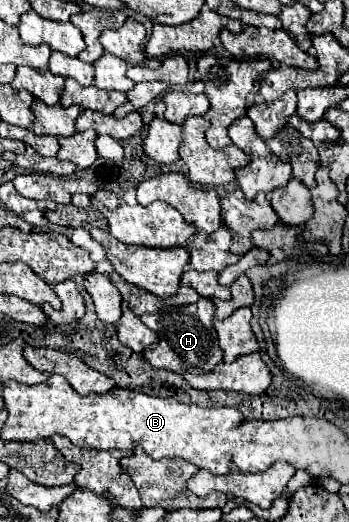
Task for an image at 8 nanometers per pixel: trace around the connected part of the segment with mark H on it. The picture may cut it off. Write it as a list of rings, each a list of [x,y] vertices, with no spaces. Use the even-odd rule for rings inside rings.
[[[200,298],[196,304],[164,308],[156,314],[144,314],[144,318],[140,320],[158,334],[158,342],[142,352],[144,358],[154,368],[166,368],[176,374],[206,374],[212,368],[216,368],[224,358],[224,352],[220,352],[220,346],[216,342],[216,330],[212,324],[214,322],[212,300]]]

